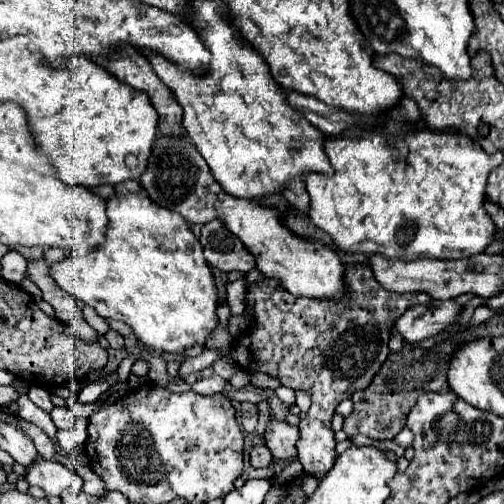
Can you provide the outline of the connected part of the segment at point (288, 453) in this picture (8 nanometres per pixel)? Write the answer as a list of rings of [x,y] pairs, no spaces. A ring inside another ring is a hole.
[[[270,417],[270,421],[266,423],[264,441],[276,459],[294,459],[296,457],[298,427],[288,425],[286,421],[280,421],[276,417]]]

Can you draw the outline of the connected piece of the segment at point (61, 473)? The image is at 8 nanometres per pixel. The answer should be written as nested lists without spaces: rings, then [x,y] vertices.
[[[36,459],[32,465],[28,465],[28,483],[36,485],[44,490],[46,495],[60,497],[62,491],[82,491],[82,479],[73,470],[58,461],[46,461]]]

